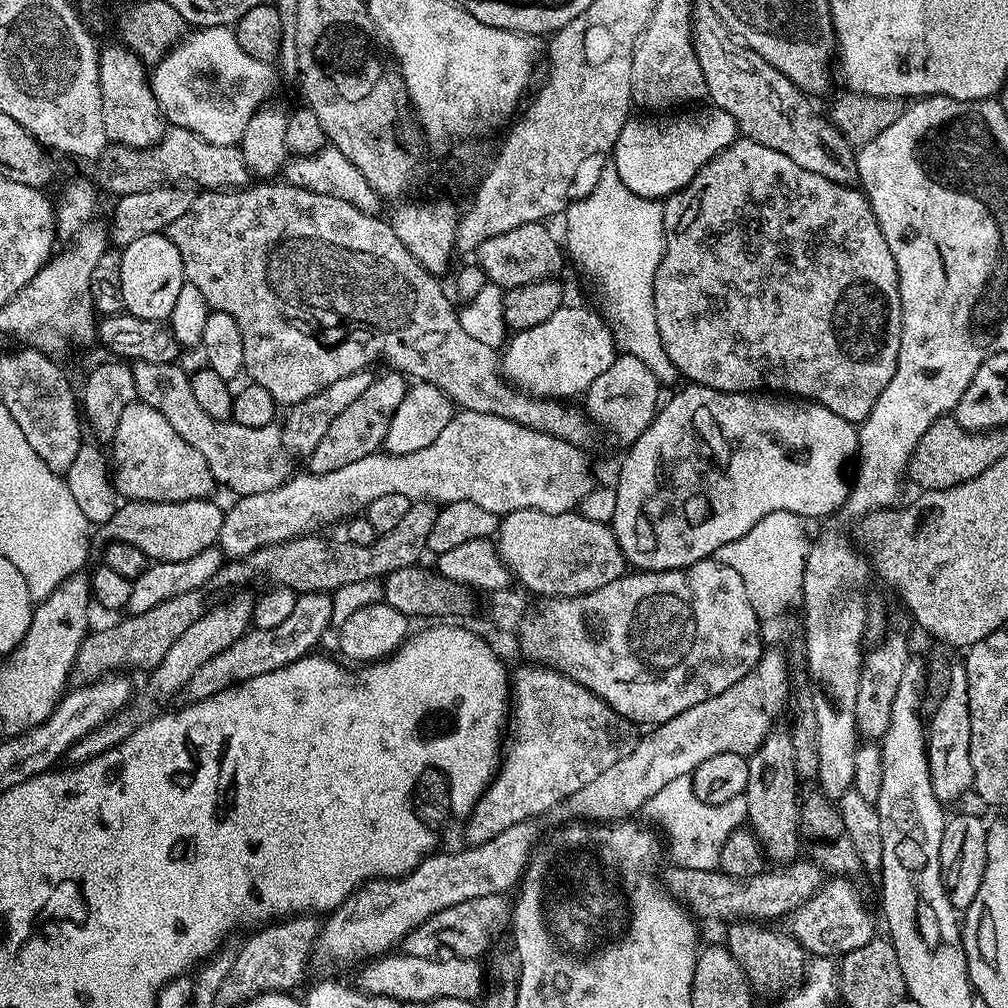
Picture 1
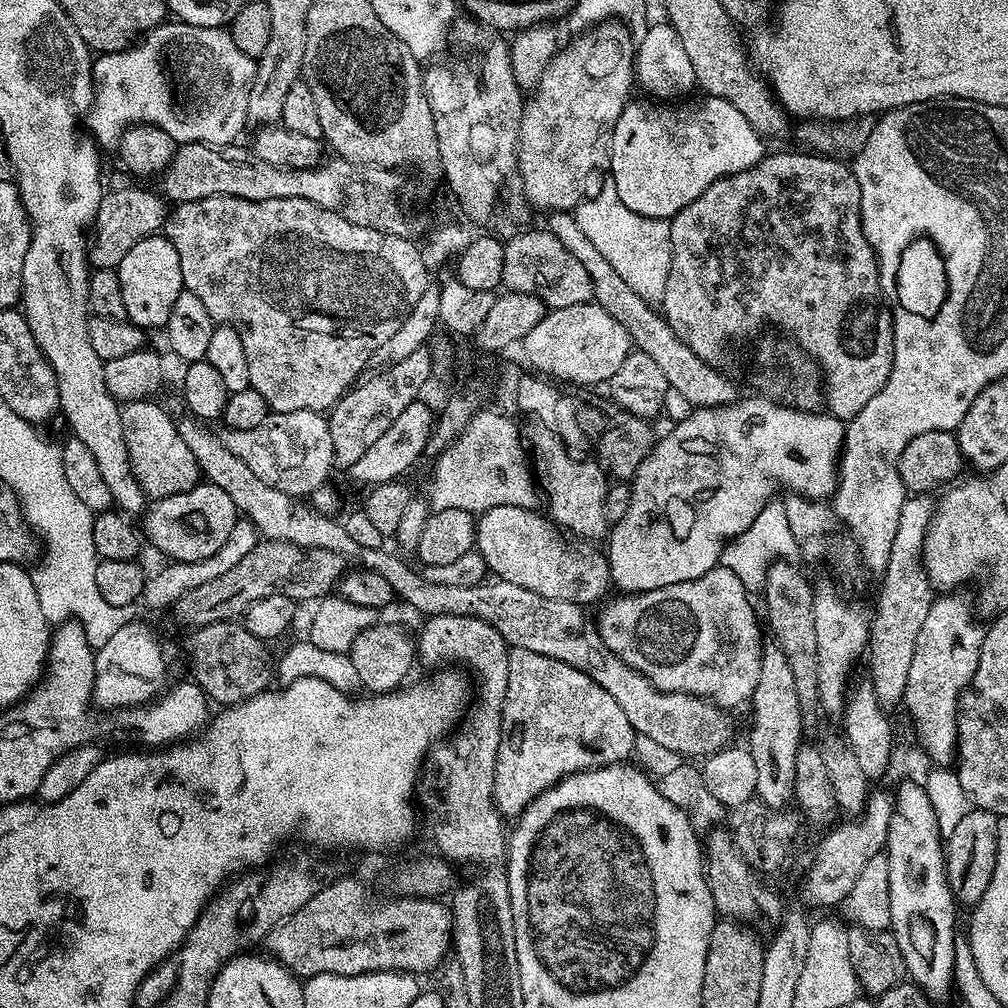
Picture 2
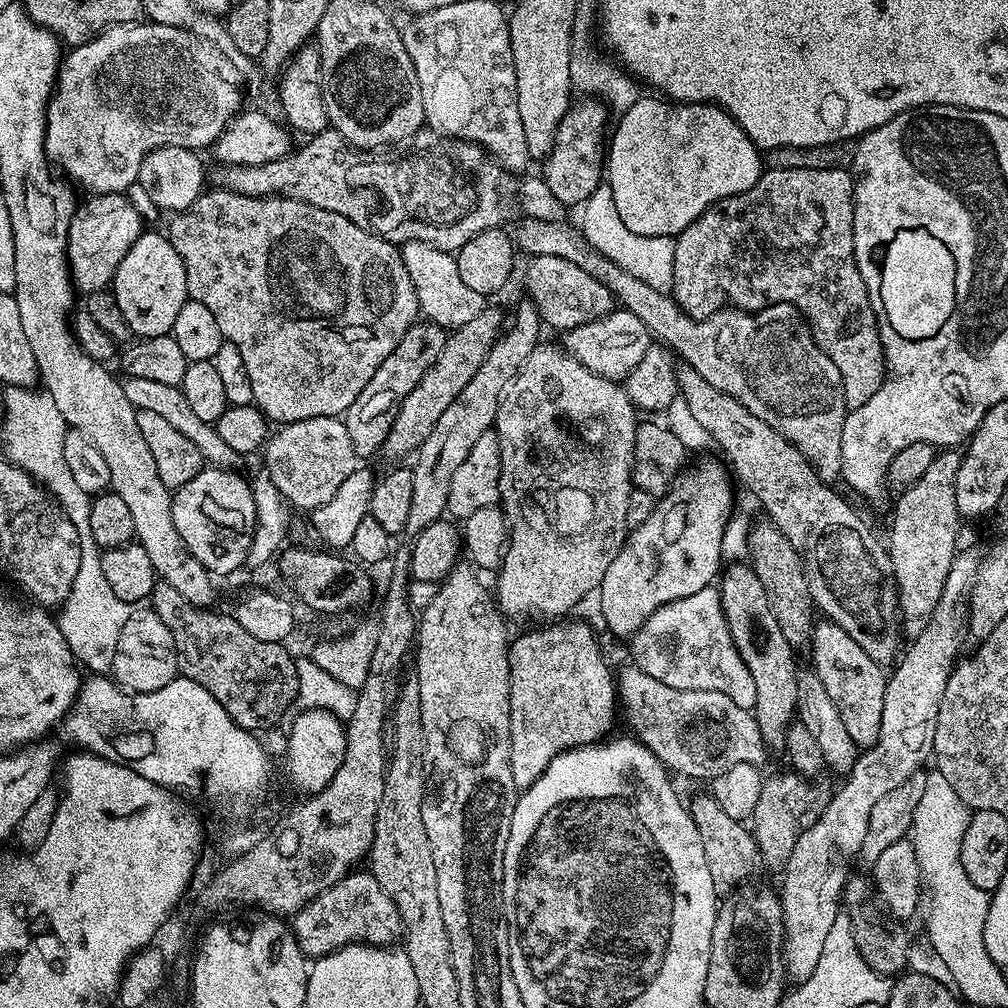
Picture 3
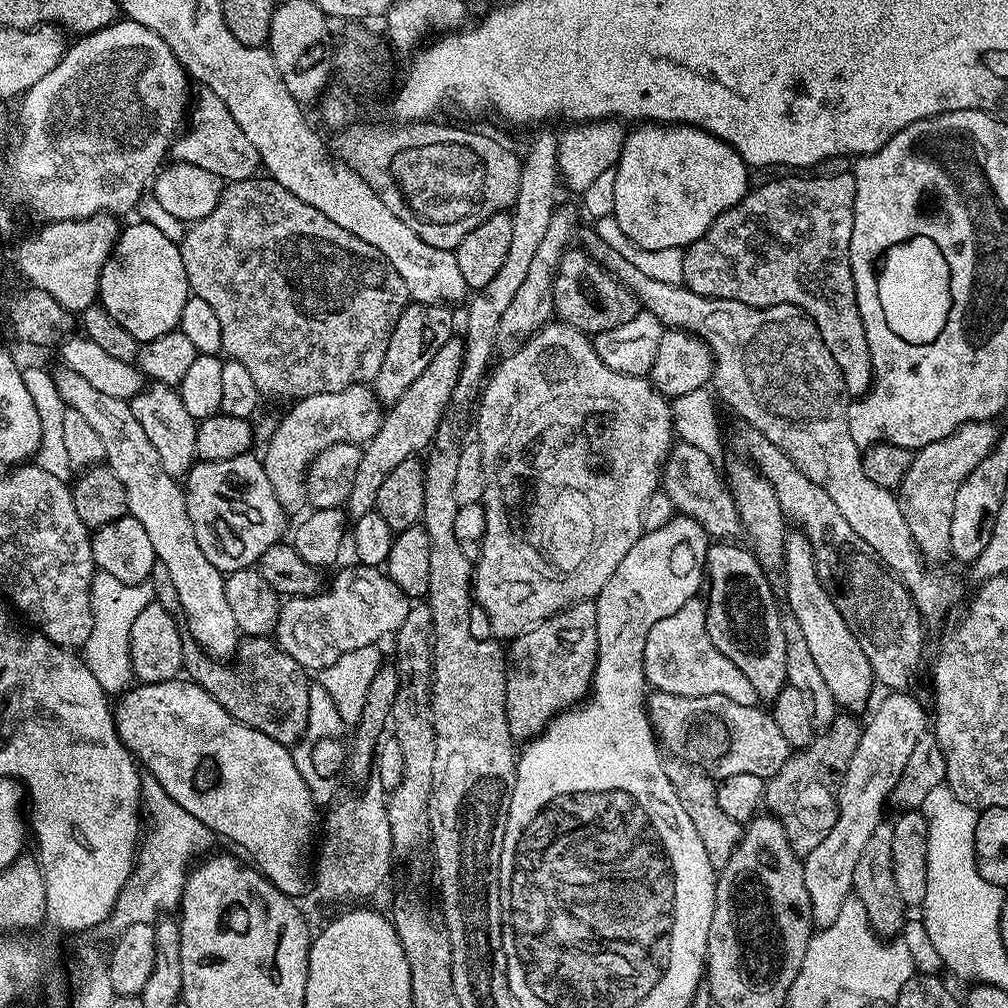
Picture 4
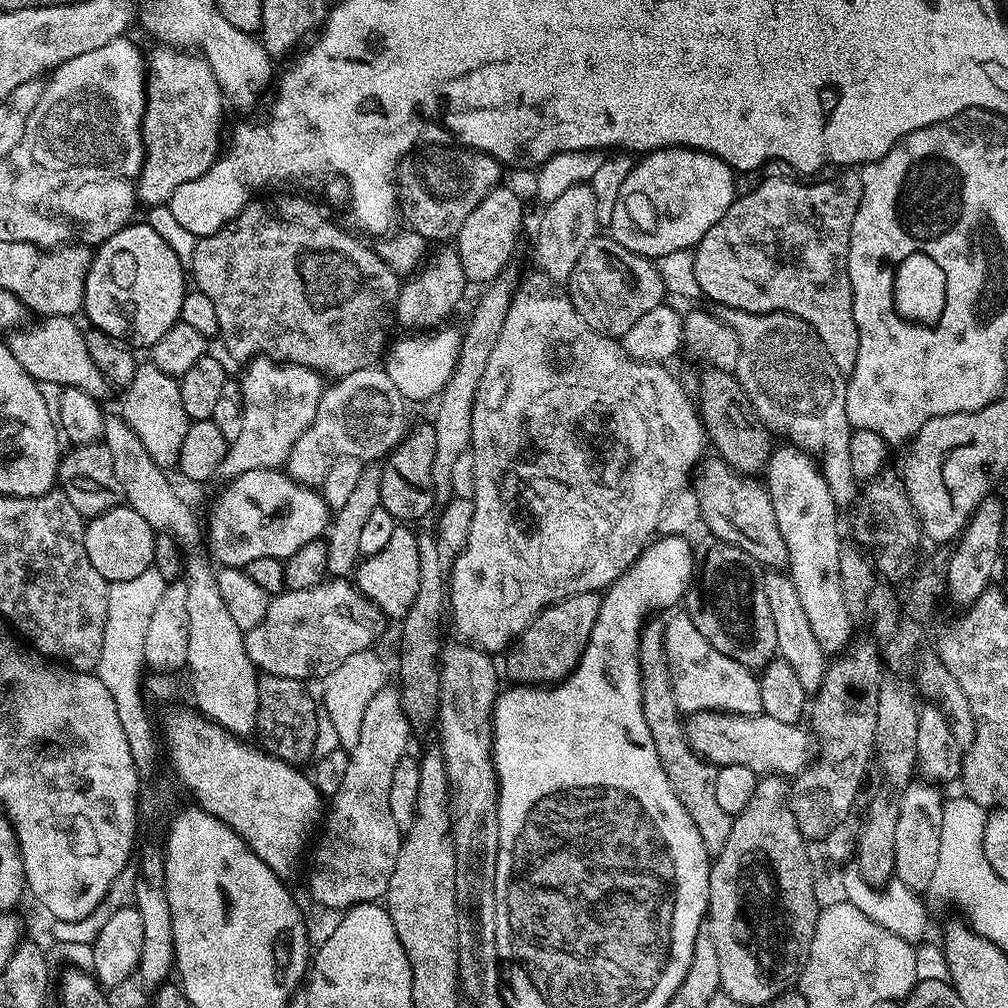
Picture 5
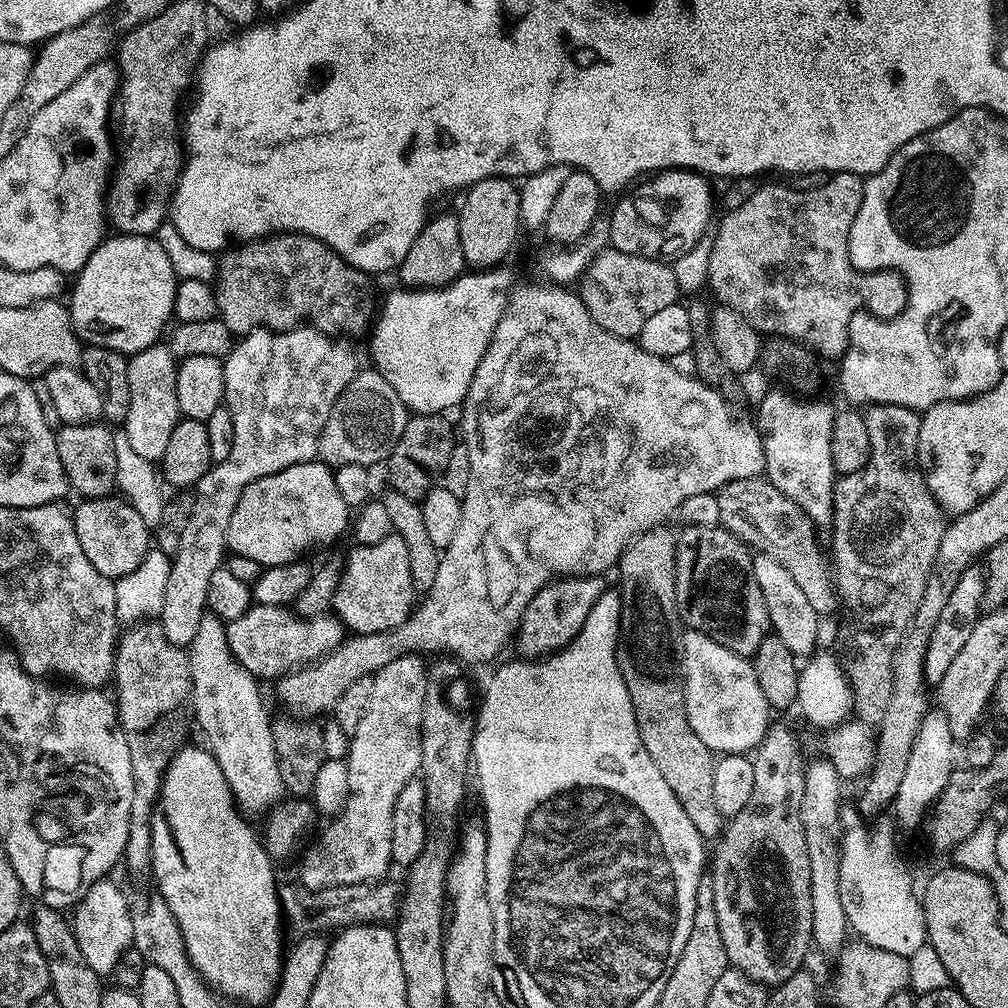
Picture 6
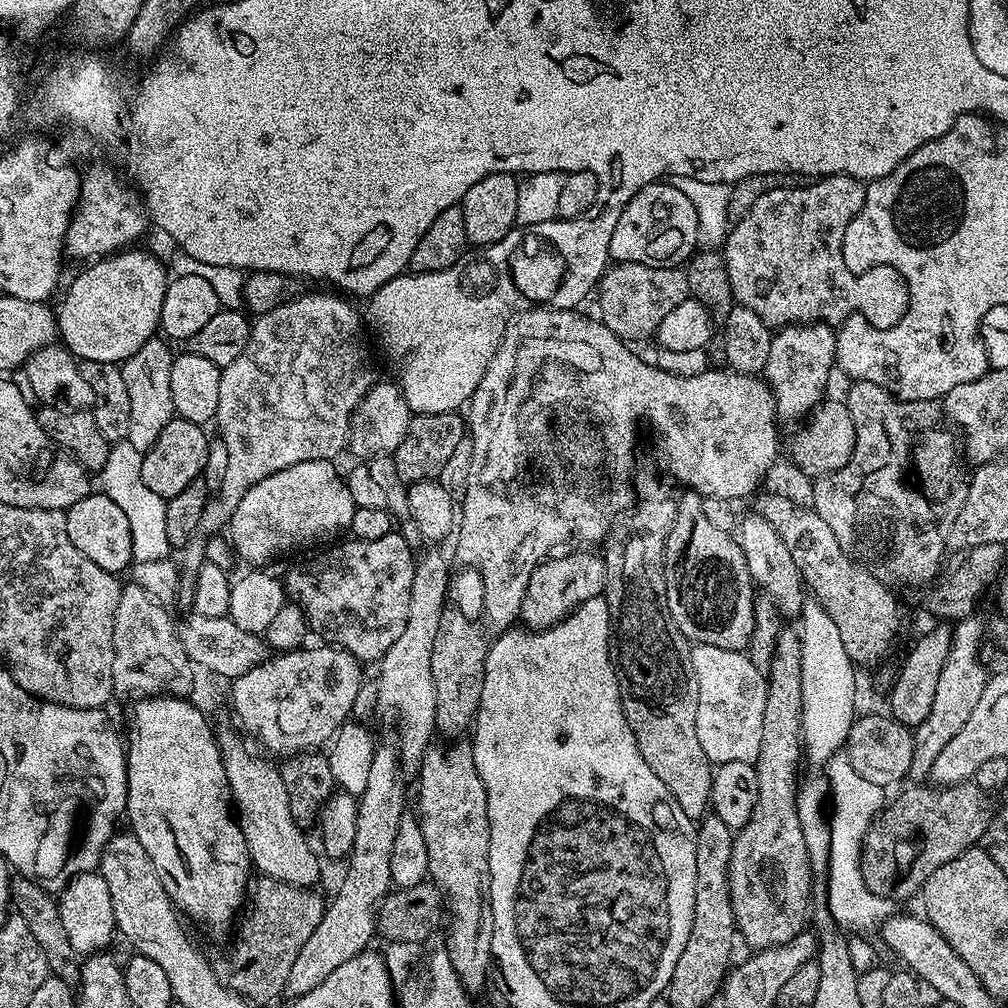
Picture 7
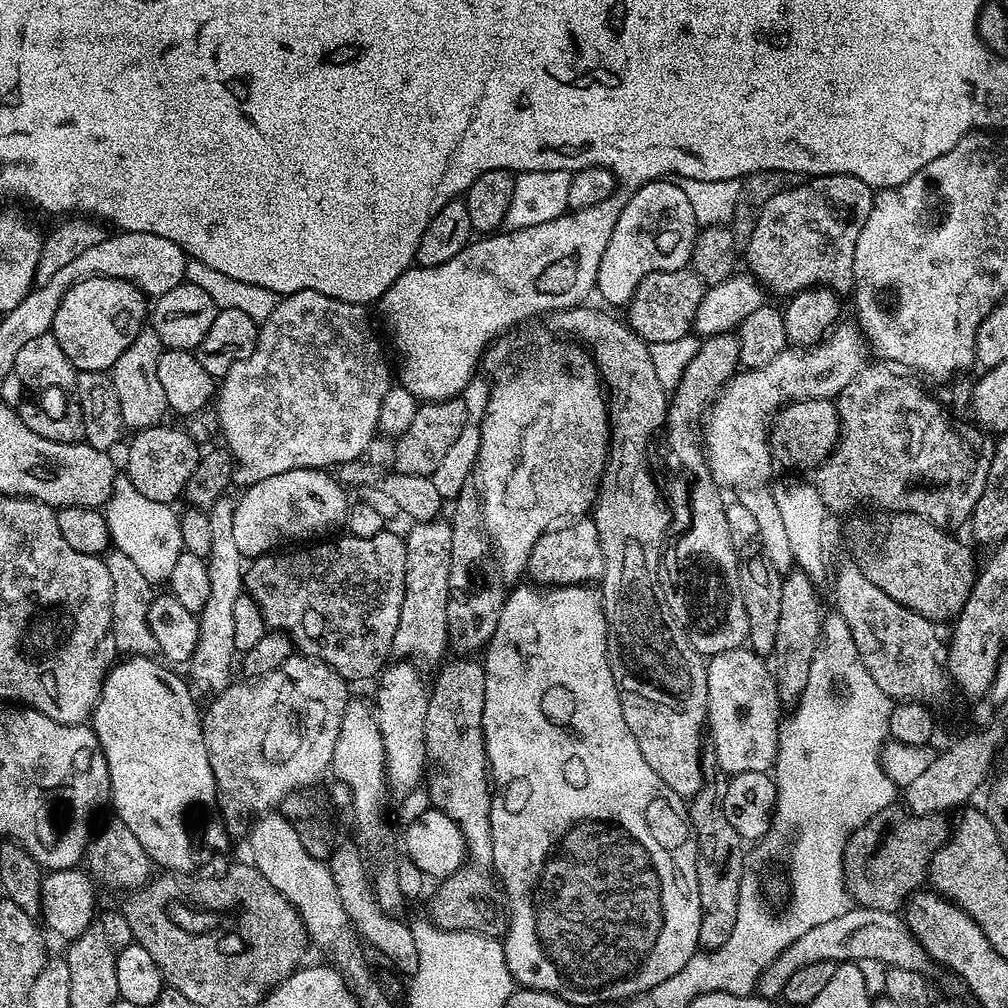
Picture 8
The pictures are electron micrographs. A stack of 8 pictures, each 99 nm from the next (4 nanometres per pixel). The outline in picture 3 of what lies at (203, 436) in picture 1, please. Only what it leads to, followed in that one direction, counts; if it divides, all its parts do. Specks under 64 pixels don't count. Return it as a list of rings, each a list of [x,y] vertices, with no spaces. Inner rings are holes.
[[[334,416],[306,418],[302,422],[277,427],[269,435],[262,448],[263,456],[263,467],[293,509],[305,508],[305,510],[311,510],[330,502],[330,498],[334,498],[334,493],[337,492],[338,486],[342,486],[342,482],[346,482],[346,478],[350,478],[350,474],[355,472],[358,467],[358,457],[354,450],[354,442],[350,442],[350,436],[346,434],[343,419]]]

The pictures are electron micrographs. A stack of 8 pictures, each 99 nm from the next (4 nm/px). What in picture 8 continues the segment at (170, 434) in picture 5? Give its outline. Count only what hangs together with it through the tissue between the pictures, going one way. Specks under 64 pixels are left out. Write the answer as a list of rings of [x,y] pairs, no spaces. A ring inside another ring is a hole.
[[[145,326],[140,329],[138,338],[134,338],[134,342],[130,342],[126,350],[122,350],[122,358],[118,358],[118,362],[114,362],[110,370],[114,390],[118,390],[118,406],[122,406],[125,429],[153,428],[165,419],[164,412],[169,411],[166,394],[158,379],[158,358],[164,353],[164,349],[156,331]]]

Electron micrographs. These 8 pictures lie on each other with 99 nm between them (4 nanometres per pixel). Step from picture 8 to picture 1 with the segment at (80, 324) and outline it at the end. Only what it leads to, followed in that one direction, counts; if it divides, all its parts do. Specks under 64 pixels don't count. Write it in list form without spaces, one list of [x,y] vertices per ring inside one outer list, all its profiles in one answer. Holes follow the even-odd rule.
[[[146,234],[123,245],[120,252],[120,297],[125,313],[134,318],[167,321],[185,282],[182,254],[178,254],[178,246],[174,246],[166,234]]]

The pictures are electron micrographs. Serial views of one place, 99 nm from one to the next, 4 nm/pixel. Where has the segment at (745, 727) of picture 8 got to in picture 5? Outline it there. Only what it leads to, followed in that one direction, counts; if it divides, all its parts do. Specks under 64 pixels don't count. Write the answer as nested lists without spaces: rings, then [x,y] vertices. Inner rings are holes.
[[[680,610],[672,615],[676,614],[667,617],[664,625],[664,649],[672,671],[674,698],[681,713],[723,712],[740,716],[762,713],[762,690],[757,673],[714,650],[710,642],[698,634],[698,626],[694,626],[687,611]]]

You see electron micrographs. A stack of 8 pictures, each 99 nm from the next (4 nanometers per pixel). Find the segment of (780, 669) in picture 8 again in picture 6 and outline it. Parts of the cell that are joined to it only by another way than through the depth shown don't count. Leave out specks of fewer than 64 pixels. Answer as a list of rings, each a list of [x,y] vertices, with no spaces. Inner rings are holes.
[[[773,723],[762,738],[762,742],[754,749],[754,794],[750,794],[750,802],[737,816],[727,821],[722,835],[715,841],[716,853],[710,856],[710,875],[712,878],[712,897],[714,898],[714,914],[718,914],[718,930],[722,933],[722,944],[726,946],[728,963],[742,974],[765,986],[775,986],[786,982],[790,974],[801,971],[805,967],[804,959],[808,956],[808,948],[812,942],[812,895],[810,894],[810,854],[806,850],[806,834],[802,830],[800,817],[800,799],[804,797],[804,769],[806,760],[800,757],[800,746],[796,736],[784,724]]]

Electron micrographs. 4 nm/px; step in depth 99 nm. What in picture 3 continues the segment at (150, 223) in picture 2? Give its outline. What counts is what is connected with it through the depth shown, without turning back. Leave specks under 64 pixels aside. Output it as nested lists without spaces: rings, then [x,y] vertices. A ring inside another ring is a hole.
[[[117,192],[105,196],[89,195],[88,201],[77,207],[68,231],[68,267],[72,269],[72,283],[77,293],[105,291],[116,277],[122,258],[126,258],[126,250],[130,250],[141,236],[141,209],[139,212],[128,198]]]

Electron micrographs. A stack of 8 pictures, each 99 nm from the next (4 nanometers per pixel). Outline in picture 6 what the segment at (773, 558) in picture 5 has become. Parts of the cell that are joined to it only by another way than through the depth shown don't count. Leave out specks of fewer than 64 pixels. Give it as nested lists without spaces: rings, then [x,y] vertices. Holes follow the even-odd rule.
[[[763,475],[745,480],[730,482],[715,493],[718,502],[720,524],[727,532],[734,533],[753,553],[774,558],[790,570],[794,582],[802,586],[810,606],[821,614],[827,614],[838,608],[838,597],[834,591],[834,576],[830,571],[830,560],[820,549],[820,540],[816,537],[817,525],[782,490],[778,490]]]

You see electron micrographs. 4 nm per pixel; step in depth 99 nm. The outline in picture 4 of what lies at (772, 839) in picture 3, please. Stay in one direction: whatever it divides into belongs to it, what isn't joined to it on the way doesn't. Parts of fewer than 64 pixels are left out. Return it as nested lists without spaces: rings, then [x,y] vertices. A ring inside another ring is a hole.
[[[837,714],[806,747],[793,751],[781,769],[766,780],[763,807],[786,830],[786,838],[796,855],[803,858],[822,842],[838,818],[836,793],[850,766],[850,758],[860,741],[862,724],[855,715]],[[820,796],[824,799],[825,812],[820,812]]]

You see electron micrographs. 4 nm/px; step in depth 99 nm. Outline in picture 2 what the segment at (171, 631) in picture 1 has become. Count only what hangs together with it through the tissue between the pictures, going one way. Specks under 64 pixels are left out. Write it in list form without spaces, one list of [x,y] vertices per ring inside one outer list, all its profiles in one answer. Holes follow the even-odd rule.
[[[261,539],[258,544],[236,566],[227,570],[221,577],[211,579],[202,586],[197,586],[180,598],[174,605],[174,612],[182,623],[192,628],[201,628],[207,624],[222,624],[243,617],[244,611],[258,598],[270,598],[274,594],[282,594],[297,602],[303,600],[319,601],[333,591],[334,585],[346,571],[346,559],[333,550],[303,548],[291,544],[290,541]]]

